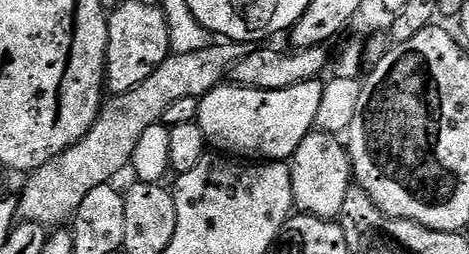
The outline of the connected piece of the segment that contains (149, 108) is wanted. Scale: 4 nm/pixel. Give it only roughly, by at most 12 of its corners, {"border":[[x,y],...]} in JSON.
{"border":[[252,50],[172,53],[108,98],[89,133],[26,176],[18,218],[55,229],[181,97],[202,99]]}

